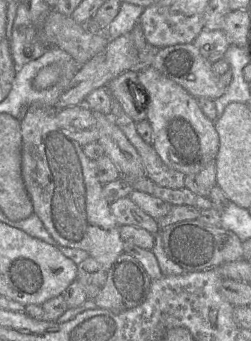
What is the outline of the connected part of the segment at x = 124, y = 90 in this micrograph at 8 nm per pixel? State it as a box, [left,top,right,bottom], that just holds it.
[105,70,147,121]

